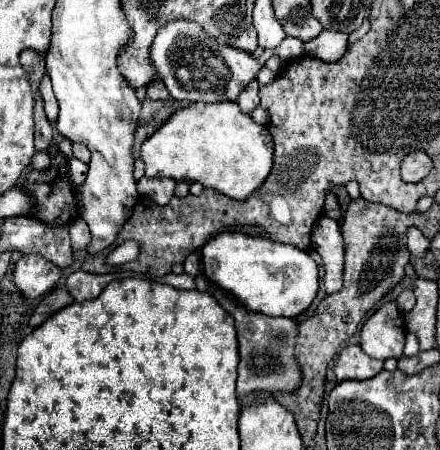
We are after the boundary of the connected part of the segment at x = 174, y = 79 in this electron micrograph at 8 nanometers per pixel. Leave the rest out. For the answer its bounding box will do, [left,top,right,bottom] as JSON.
[150,20,303,102]

